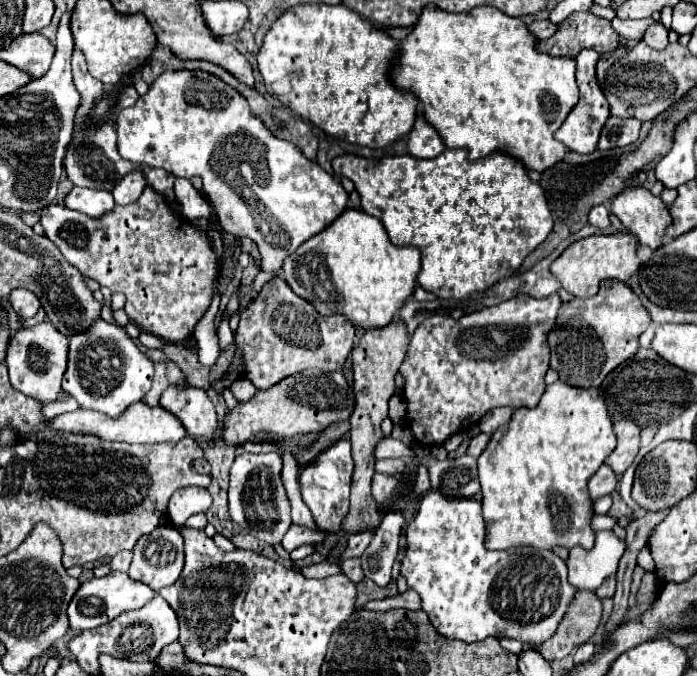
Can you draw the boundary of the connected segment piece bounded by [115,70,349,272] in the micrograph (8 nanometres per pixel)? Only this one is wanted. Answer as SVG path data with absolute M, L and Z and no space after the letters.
M163 72L149 86L149 92L139 96L133 106L117 110L115 124L119 136L117 148L125 160L151 168L163 168L181 178L201 176L203 194L207 196L221 228L237 238L247 236L259 246L263 272L279 270L289 252L295 252L299 244L321 232L347 208L349 194L343 190L341 182L319 168L313 160L307 160L293 142L273 136L265 122L251 112L247 100L233 86L225 84L211 72Z

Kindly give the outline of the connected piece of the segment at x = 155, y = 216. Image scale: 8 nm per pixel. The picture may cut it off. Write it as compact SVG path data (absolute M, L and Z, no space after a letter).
M151 186L143 190L137 202L115 206L113 212L107 212L101 218L89 218L81 212L69 210L67 206L49 204L41 210L41 224L47 232L47 238L61 250L69 264L83 272L83 276L97 280L111 292L123 292L127 296L127 316L141 330L151 332L167 342L183 342L193 334L195 324L207 312L219 274L219 260L211 240L203 230L193 226L191 220L175 214L165 196Z

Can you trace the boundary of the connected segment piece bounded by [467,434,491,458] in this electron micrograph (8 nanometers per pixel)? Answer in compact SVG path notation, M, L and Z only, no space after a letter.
M479 434L479 436L475 436L471 442L469 442L469 448L467 448L467 454L471 454L471 456L479 456L483 450L485 450L485 446L487 446L487 442L489 442L489 434Z

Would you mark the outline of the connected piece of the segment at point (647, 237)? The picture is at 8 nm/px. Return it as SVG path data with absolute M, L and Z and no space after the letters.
M629 186L619 192L609 210L639 238L641 244L657 250L663 244L665 228L669 226L669 210L659 196L653 196L643 186Z

